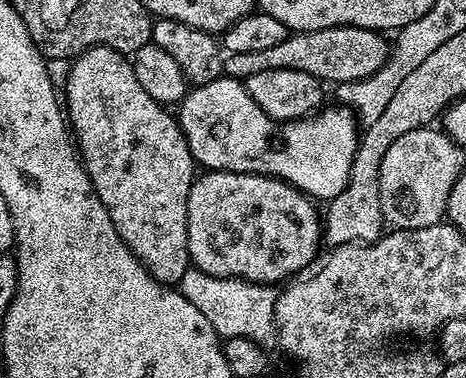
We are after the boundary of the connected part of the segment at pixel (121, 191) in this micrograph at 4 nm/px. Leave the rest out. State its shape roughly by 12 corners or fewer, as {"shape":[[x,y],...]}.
{"shape":[[88,47],[64,111],[116,233],[161,283],[192,266],[196,164],[133,62]]}

